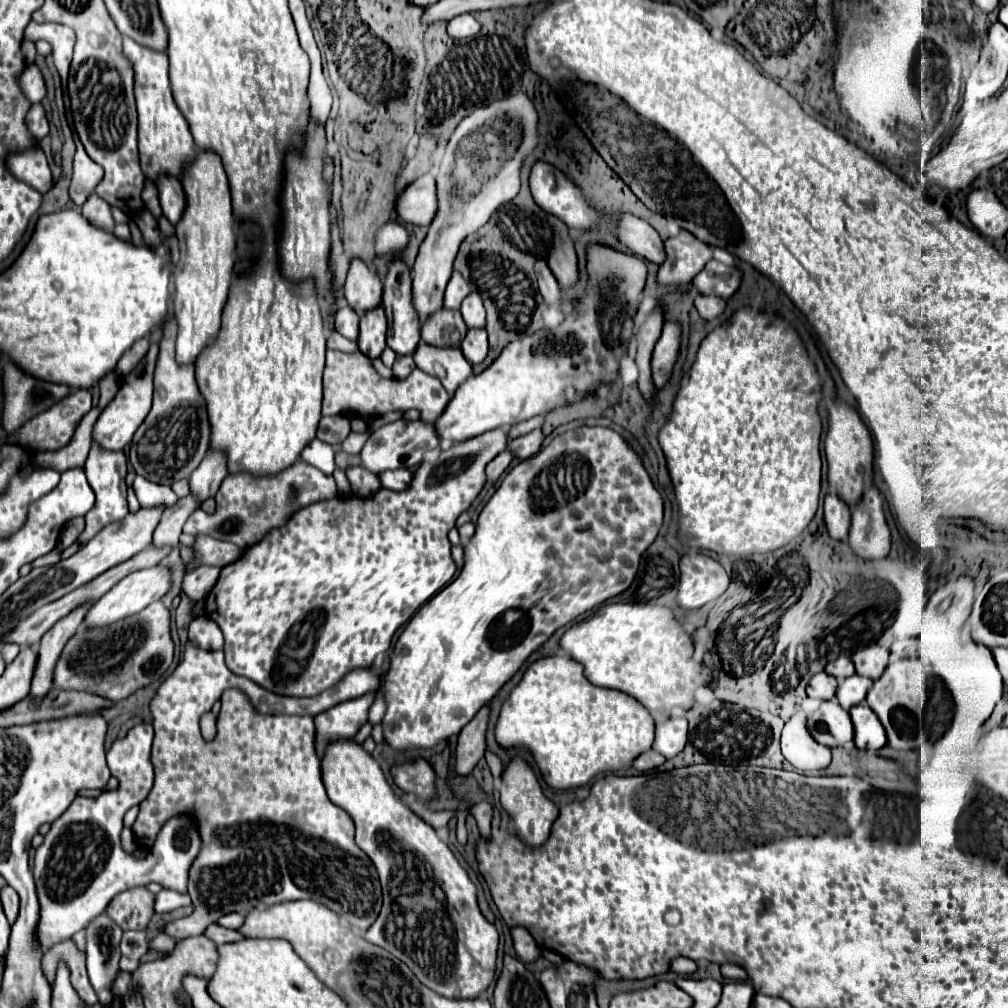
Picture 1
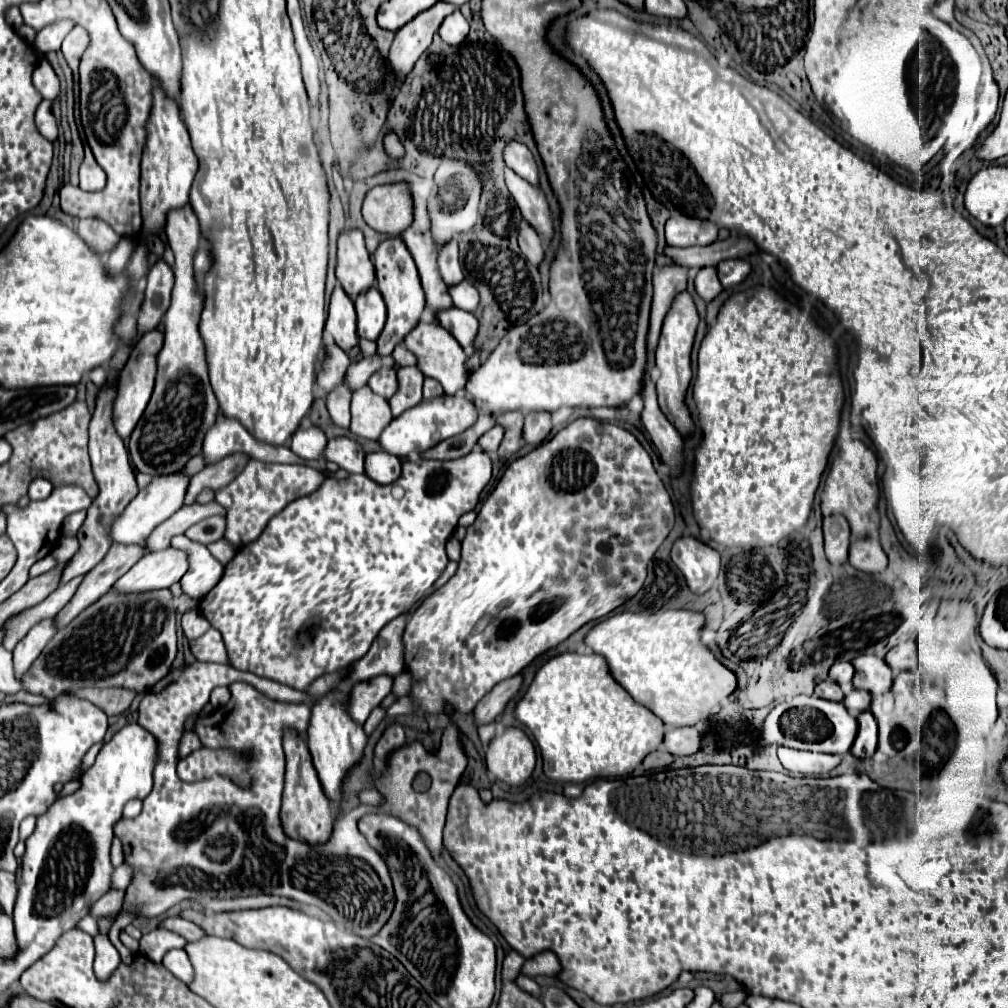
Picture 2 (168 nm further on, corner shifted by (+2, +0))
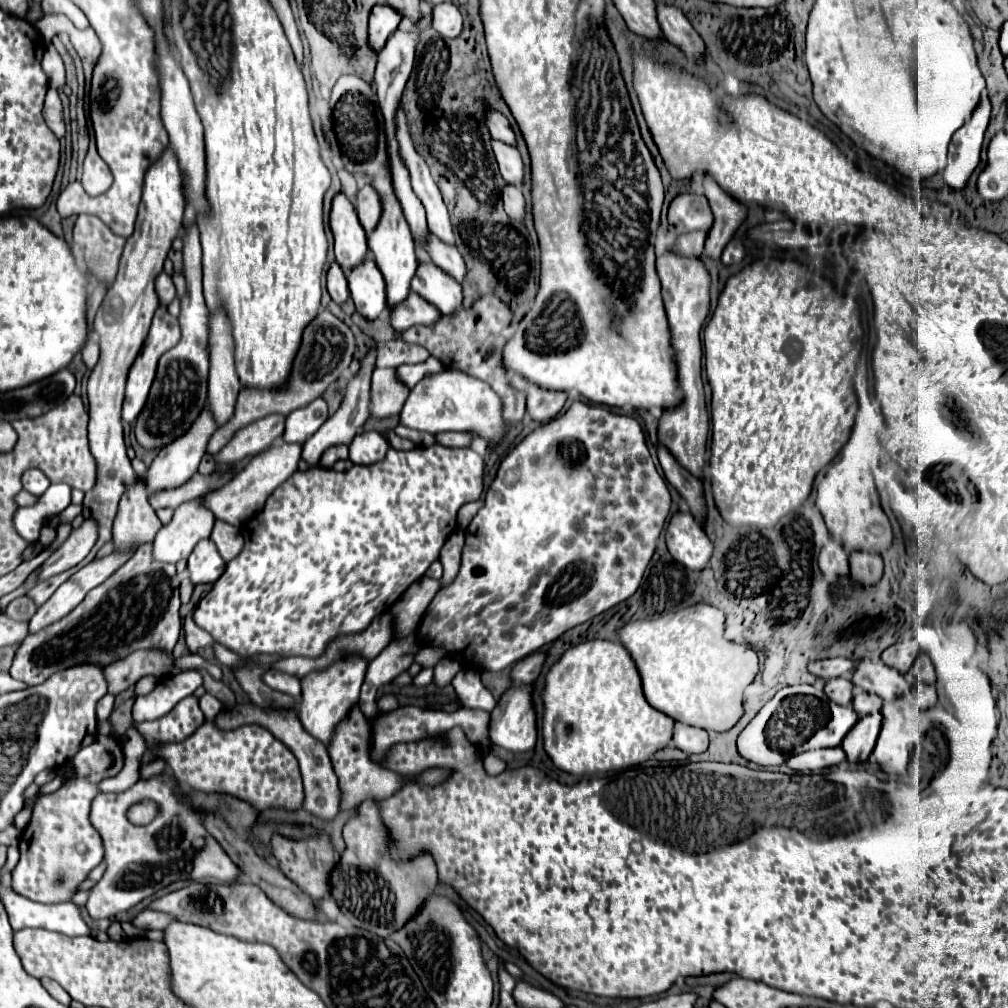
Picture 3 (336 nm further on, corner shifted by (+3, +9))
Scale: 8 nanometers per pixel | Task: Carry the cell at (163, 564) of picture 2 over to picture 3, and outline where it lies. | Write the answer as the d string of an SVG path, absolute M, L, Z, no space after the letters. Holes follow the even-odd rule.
M200 499L182 503L174 511L172 521L156 533L152 557L160 563L178 563L180 559L188 559L196 543L210 537L212 525L214 515L202 507Z

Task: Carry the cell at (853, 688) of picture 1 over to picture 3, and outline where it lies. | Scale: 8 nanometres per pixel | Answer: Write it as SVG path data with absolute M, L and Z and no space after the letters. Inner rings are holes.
M856 693L854 699L852 699L852 707L854 711L862 717L862 715L868 715L868 713L874 713L874 711L880 711L882 707L882 699L878 695L872 695L872 693Z

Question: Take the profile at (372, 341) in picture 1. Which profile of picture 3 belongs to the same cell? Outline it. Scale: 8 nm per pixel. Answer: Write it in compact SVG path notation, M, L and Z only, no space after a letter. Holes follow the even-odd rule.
M366 259L360 267L352 271L352 275L348 277L348 287L356 311L364 319L374 321L386 309L384 277L372 259Z

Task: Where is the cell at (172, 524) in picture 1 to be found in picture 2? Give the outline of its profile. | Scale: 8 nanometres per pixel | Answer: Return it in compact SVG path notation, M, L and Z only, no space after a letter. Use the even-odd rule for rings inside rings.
M235 452L235 454L225 456L221 462L205 466L199 474L195 474L191 478L191 484L189 484L189 490L185 496L185 504L193 504L195 496L203 490L203 486L211 488L211 490L225 488L225 484L229 484L237 474L241 474L241 470L245 468L245 464L249 460L251 460L249 454Z

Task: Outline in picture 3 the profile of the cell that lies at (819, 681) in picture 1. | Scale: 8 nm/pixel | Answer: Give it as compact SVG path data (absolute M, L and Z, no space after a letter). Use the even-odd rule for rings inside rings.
M842 677L830 679L830 681L826 681L824 693L840 705L850 705L850 701L852 701L852 683L848 679L842 679Z

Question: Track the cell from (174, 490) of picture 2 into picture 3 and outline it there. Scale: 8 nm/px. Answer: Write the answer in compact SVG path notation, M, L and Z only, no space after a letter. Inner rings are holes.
M208 407L200 413L200 417L196 419L196 423L190 427L190 431L186 435L182 435L180 439L172 441L168 447L164 447L156 459L152 461L152 465L148 467L146 475L144 475L144 485L146 485L146 493L154 495L160 491L168 491L168 489L176 489L180 485L184 485L196 471L198 471L198 463L206 453L206 443L208 437L216 431L216 423L208 411Z

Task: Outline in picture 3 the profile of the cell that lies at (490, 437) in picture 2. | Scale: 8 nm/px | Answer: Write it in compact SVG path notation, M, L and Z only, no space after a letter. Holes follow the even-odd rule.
M440 433L440 435L436 435L436 439L440 445L446 445L446 447L470 447L472 441L476 439L476 435L472 435L472 433Z

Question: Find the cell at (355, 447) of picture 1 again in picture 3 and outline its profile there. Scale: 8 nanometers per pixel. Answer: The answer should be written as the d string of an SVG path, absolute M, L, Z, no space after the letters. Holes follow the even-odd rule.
M374 369L370 403L372 417L386 419L398 415L408 397L408 389L396 381L396 369Z

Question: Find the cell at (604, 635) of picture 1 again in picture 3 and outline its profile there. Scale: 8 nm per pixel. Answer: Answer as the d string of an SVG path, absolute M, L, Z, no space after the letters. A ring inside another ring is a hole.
M698 603L676 613L628 621L618 629L620 643L628 649L642 679L646 701L674 721L706 731L728 731L742 717L742 691L758 673L752 649L724 639L724 613Z

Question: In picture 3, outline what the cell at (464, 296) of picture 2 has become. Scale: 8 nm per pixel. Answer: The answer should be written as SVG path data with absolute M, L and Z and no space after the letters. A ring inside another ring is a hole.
M430 233L426 249L428 249L428 255L430 255L432 263L436 263L436 267L440 267L444 273L452 275L452 279L456 279L458 283L464 283L466 263L464 263L464 259L462 259L462 255L458 253L456 247L444 245L440 239L436 239Z

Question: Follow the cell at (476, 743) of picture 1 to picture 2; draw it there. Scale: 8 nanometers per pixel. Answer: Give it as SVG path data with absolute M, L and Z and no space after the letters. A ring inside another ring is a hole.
M517 674L513 678L507 678L503 682L499 682L489 694L483 696L483 700L475 706L475 722L477 724L487 724L491 720L495 720L497 714L501 714L507 706L507 702L519 692L523 684L523 676Z

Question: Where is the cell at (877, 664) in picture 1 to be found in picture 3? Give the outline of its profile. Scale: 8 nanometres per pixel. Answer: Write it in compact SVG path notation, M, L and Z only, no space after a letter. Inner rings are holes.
M860 659L852 683L868 693L876 693L882 699L896 699L902 693L910 689L906 679L892 667L888 667L884 661L870 661L870 659Z

